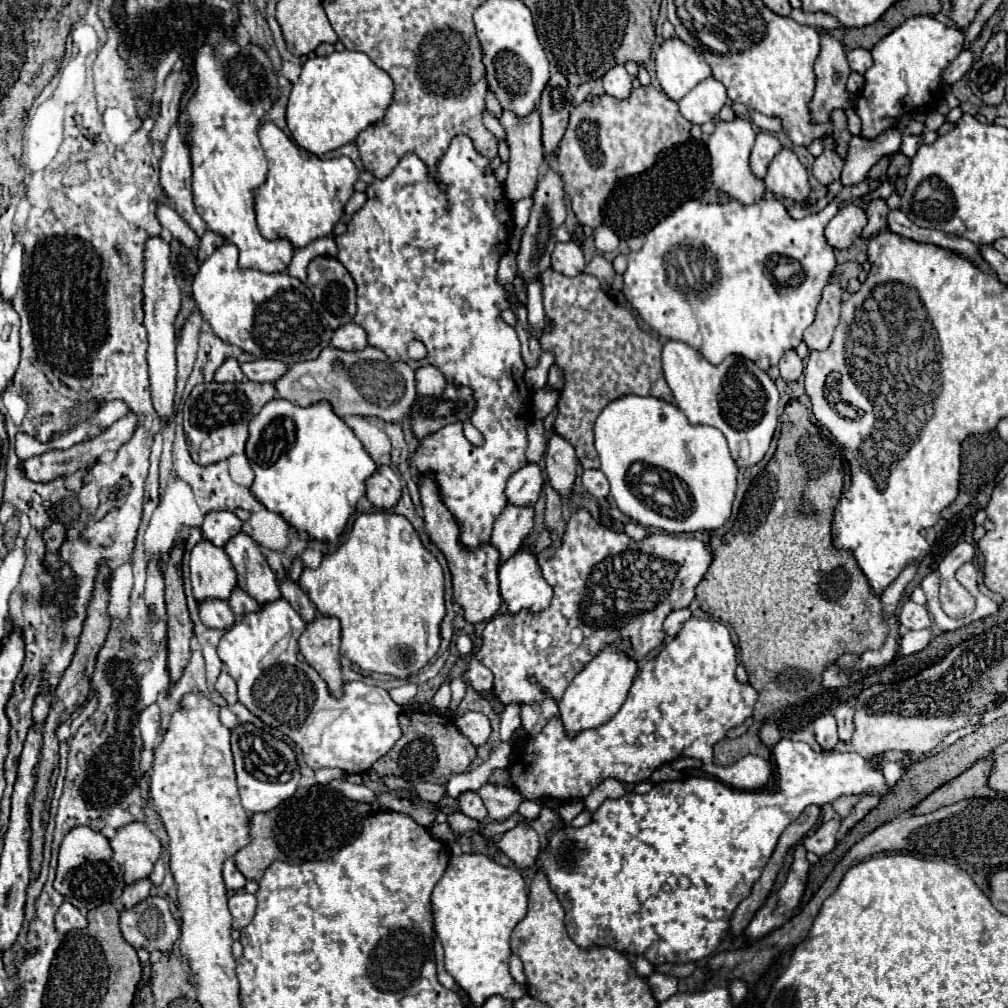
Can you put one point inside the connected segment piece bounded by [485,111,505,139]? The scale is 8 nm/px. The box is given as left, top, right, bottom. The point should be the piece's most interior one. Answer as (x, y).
(491, 123)

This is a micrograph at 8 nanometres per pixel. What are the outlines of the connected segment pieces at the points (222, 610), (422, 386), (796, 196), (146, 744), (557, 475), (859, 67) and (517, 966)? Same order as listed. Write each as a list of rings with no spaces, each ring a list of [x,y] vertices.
[[[205,599],[199,605],[199,611],[201,611],[201,621],[207,627],[229,629],[235,623],[235,615],[233,615],[229,603],[223,599]]]
[[[425,365],[425,367],[419,367],[415,371],[415,387],[417,387],[419,395],[439,397],[443,393],[445,385],[447,383],[445,383],[443,373],[433,365]]]
[[[781,151],[767,167],[765,185],[775,197],[805,203],[809,197],[807,171],[793,151]]]
[[[153,703],[149,705],[141,717],[139,717],[139,727],[141,727],[141,737],[143,737],[143,761],[141,769],[147,773],[153,763],[153,751],[157,749],[161,737],[159,737],[159,705]]]
[[[557,433],[549,439],[547,445],[547,457],[545,457],[545,471],[551,487],[561,497],[571,497],[575,491],[575,477],[577,477],[577,457],[575,449]]]
[[[851,49],[851,51],[847,53],[847,59],[849,59],[849,67],[851,67],[851,71],[861,73],[861,75],[873,65],[871,53],[869,53],[867,49]]]
[[[513,955],[513,957],[511,957],[511,977],[515,979],[515,983],[519,983],[519,985],[525,985],[523,965],[521,965],[521,961],[519,961],[519,957],[517,957],[517,955]]]

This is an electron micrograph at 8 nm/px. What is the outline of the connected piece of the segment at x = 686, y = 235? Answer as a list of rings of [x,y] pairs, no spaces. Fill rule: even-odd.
[[[865,179],[863,183],[845,186],[823,211],[811,213],[799,221],[791,219],[783,203],[775,197],[761,199],[747,207],[737,201],[727,201],[723,205],[687,201],[647,233],[647,239],[639,251],[631,251],[627,255],[629,263],[623,273],[623,295],[637,311],[637,317],[641,317],[661,337],[691,345],[703,353],[709,363],[717,365],[727,355],[743,355],[761,369],[769,369],[779,363],[787,349],[795,349],[801,343],[803,331],[815,319],[821,291],[835,271],[835,251],[825,241],[825,225],[839,211],[840,202],[855,201],[879,185],[881,183],[877,181],[869,183],[869,179]],[[771,255],[787,255],[799,261],[805,275],[803,283],[797,287],[777,287],[767,269],[767,259]]]

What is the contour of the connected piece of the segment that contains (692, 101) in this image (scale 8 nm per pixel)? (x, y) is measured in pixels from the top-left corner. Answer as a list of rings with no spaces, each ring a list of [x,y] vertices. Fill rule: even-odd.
[[[709,77],[701,81],[693,91],[689,91],[677,105],[687,121],[703,125],[711,121],[723,109],[725,103],[727,103],[725,87],[717,79]]]

